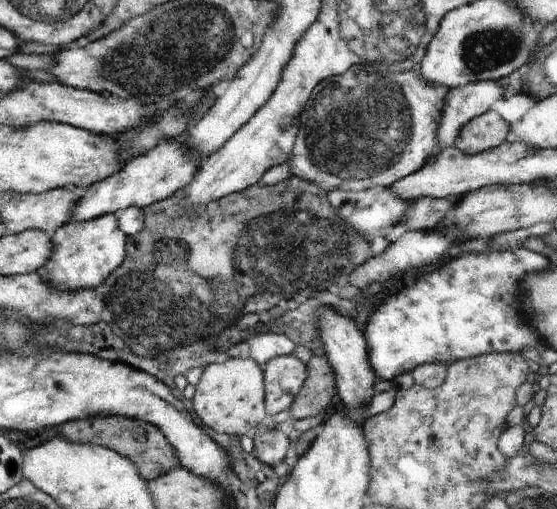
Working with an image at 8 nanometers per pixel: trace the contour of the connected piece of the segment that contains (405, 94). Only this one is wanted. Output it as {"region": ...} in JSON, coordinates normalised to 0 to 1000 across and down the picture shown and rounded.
{"region":[[[655,124],[634,128],[623,136],[614,147],[601,147],[573,161],[560,177],[558,189],[553,193],[551,204],[540,218],[537,234],[535,261],[515,314],[521,326],[519,344],[537,346],[544,354],[566,360],[580,373],[594,377],[596,373],[618,373],[619,377],[652,377],[673,365],[688,369],[700,367],[707,358],[720,354],[731,344],[749,338],[765,318],[767,310],[774,306],[777,295],[785,295],[783,269],[786,248],[795,224],[795,206],[801,185],[804,183],[804,169],[768,163],[754,143],[754,138],[725,138],[709,143],[697,143],[686,138],[682,143],[666,143]]]}

